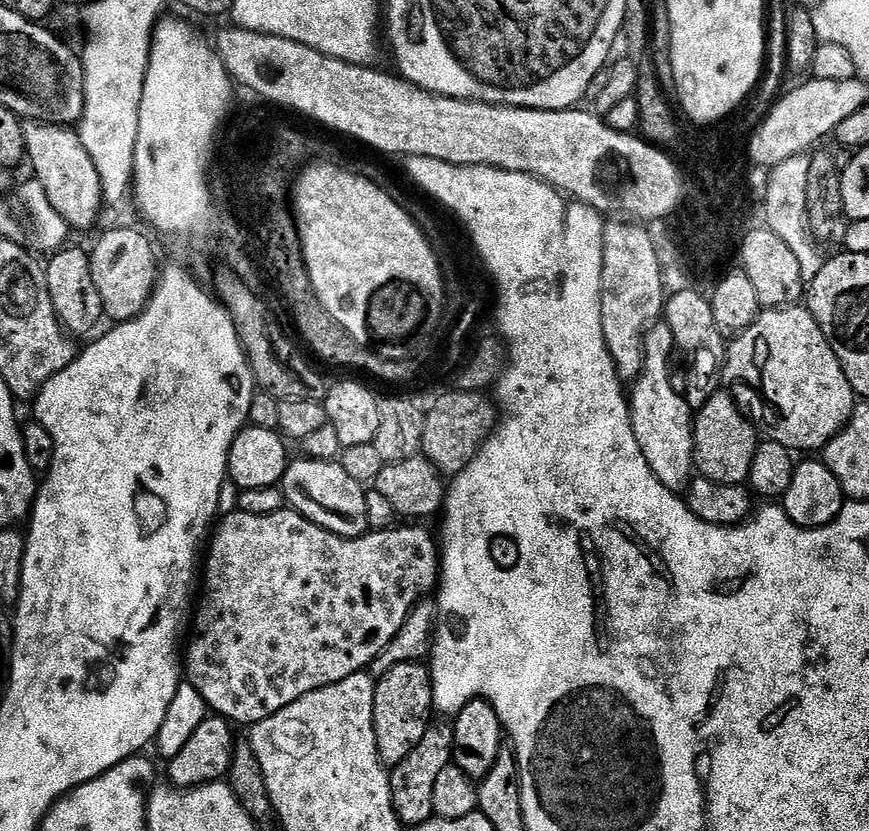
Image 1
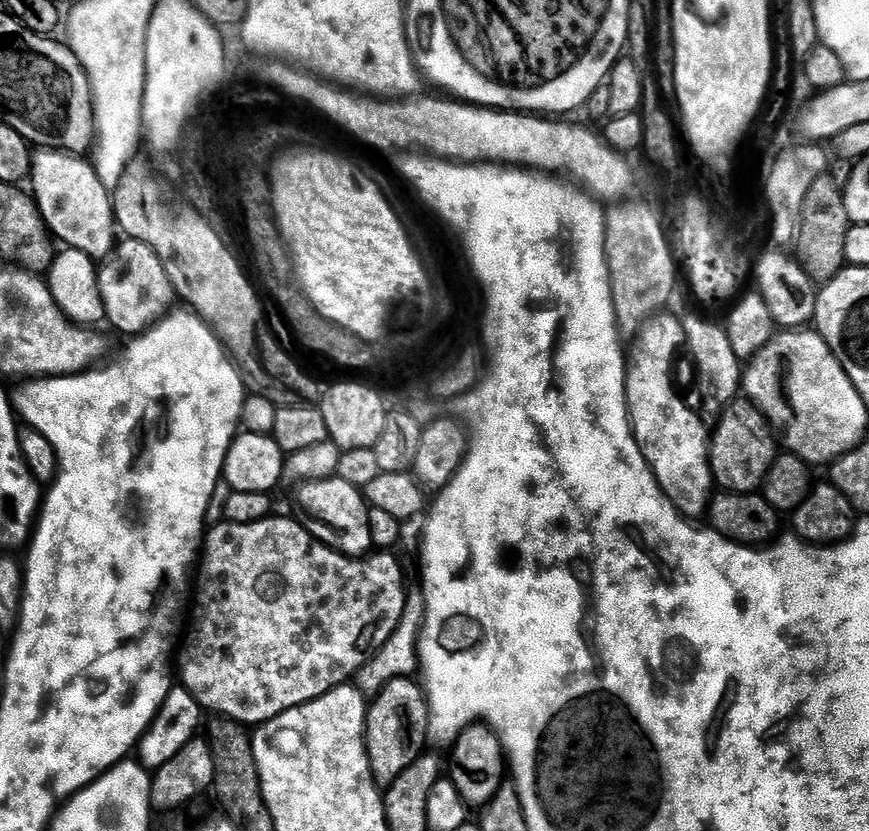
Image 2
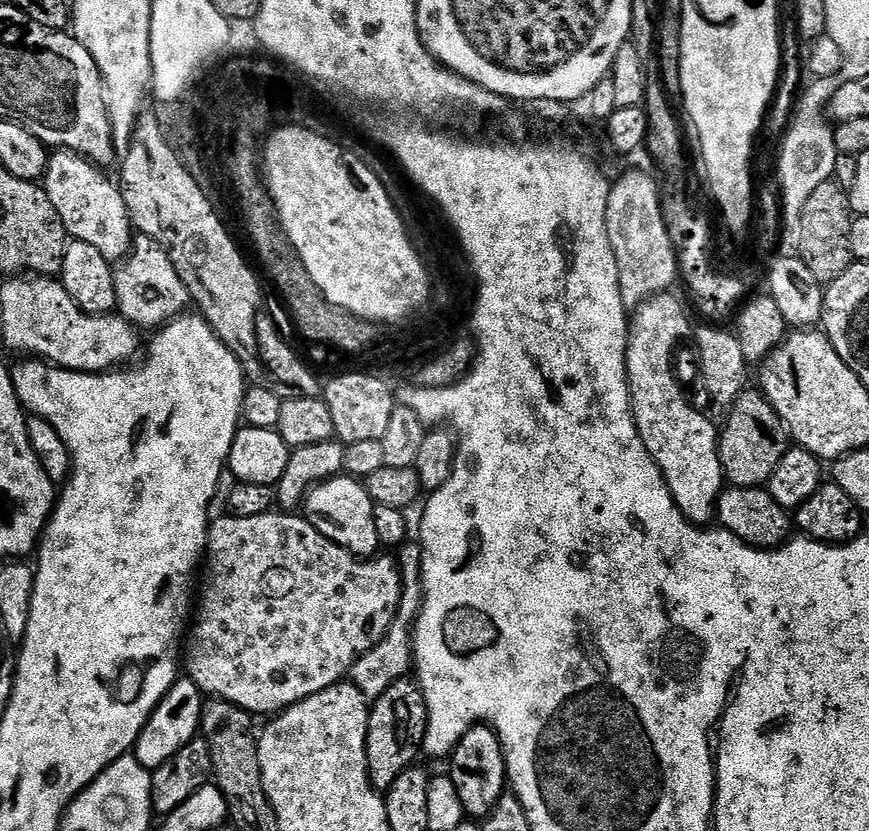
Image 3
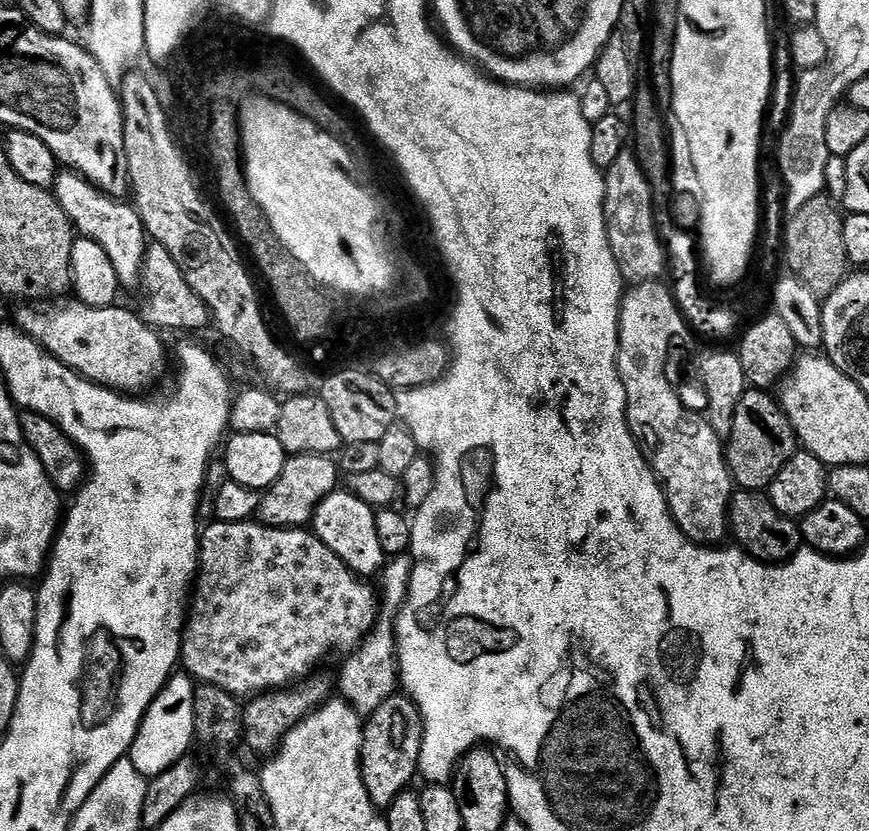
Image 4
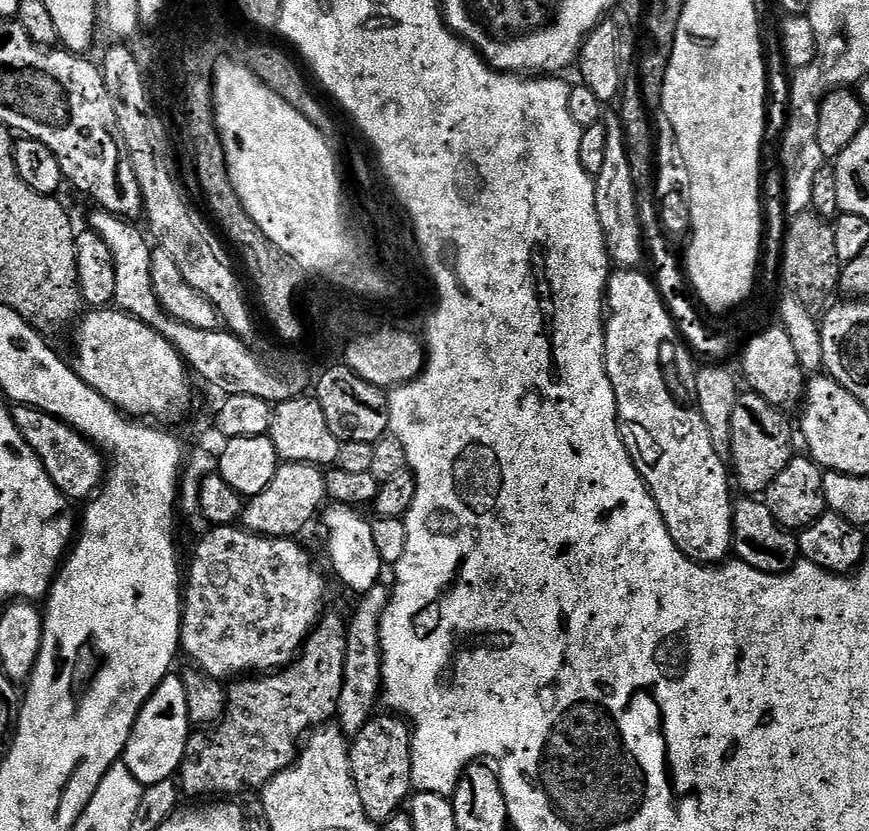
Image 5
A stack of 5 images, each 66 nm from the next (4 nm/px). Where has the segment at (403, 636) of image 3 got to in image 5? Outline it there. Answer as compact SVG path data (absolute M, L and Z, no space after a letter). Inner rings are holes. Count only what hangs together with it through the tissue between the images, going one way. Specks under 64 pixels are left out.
M381 582L363 593L352 620L350 618L344 686L337 708L339 726L349 738L356 737L368 724L382 692L383 652L380 642L380 622L390 595L389 587L385 586L386 584Z

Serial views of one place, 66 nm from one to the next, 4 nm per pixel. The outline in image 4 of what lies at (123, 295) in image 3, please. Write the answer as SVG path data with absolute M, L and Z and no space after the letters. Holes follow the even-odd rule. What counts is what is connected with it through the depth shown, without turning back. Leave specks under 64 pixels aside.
M155 242L149 243L148 253L144 255L143 292L144 305L138 308L138 312L144 323L150 328L157 330L169 328L172 332L196 332L199 328L204 328L207 324L208 326L210 324L208 307L202 302L202 298L198 298L198 294L194 294L194 290L190 290L190 286L186 282L182 270L178 270L178 262L174 262L174 258L170 258L170 250L166 250L166 246Z

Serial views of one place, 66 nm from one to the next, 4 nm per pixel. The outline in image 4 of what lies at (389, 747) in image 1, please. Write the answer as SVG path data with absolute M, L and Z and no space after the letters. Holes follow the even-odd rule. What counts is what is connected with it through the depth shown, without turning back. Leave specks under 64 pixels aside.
M395 694L382 702L378 710L374 710L367 717L364 725L364 737L362 738L362 750L360 751L360 769L362 778L366 782L366 790L370 794L372 803L377 809L386 810L409 787L412 779L417 779L420 767L420 751L422 750L422 738L424 737L424 723L420 717L420 711L414 701L409 700L403 694Z

